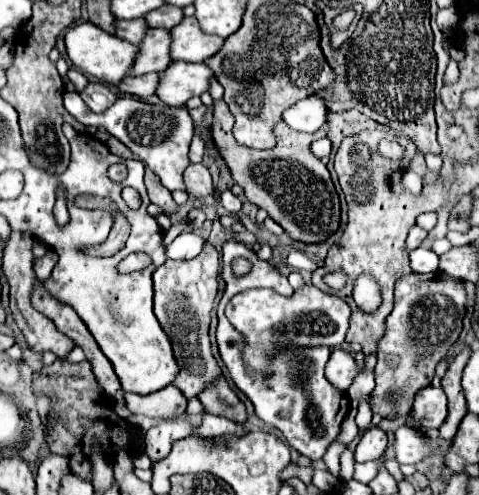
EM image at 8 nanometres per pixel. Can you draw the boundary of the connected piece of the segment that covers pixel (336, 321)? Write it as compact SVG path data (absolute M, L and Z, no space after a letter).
M305 285L303 289L295 291L291 297L283 297L271 289L247 289L237 293L227 309L225 315L229 323L243 333L247 341L245 349L245 363L251 371L263 371L267 367L269 357L293 343L293 345L327 345L337 347L345 341L349 329L351 307L337 295L323 293L313 285Z

